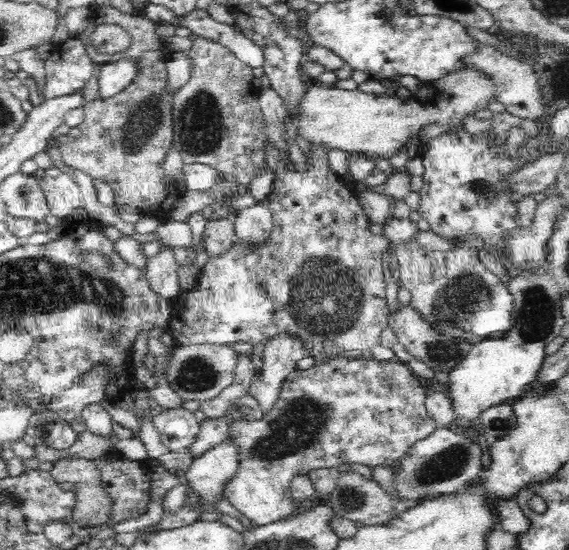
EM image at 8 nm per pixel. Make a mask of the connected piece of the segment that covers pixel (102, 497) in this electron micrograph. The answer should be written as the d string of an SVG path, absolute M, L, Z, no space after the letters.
M62 458L61 460L56 460L50 470L50 475L57 485L67 482L67 484L73 486L75 503L72 517L77 526L106 527L106 522L112 509L112 500L104 489L101 469L96 465L94 459Z

